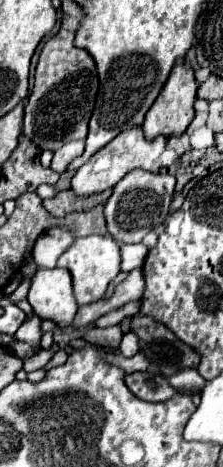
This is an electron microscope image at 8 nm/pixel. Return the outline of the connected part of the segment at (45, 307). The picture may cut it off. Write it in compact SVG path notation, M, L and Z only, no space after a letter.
M39 268L31 278L27 300L41 320L51 320L59 328L73 324L77 302L71 274L65 268Z

